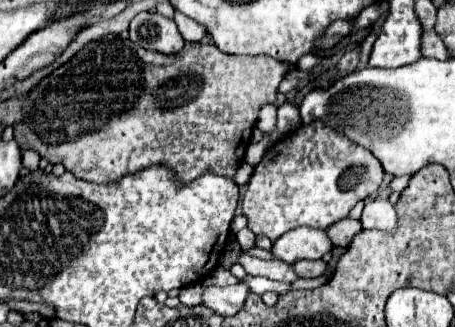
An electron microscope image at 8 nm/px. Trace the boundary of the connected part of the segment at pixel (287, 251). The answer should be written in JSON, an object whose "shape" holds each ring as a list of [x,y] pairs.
{"shape":[[[304,226],[288,230],[288,234],[282,234],[276,242],[272,242],[270,248],[274,258],[288,264],[294,264],[298,260],[318,260],[330,250],[332,242],[328,240],[324,230],[304,228]]]}

